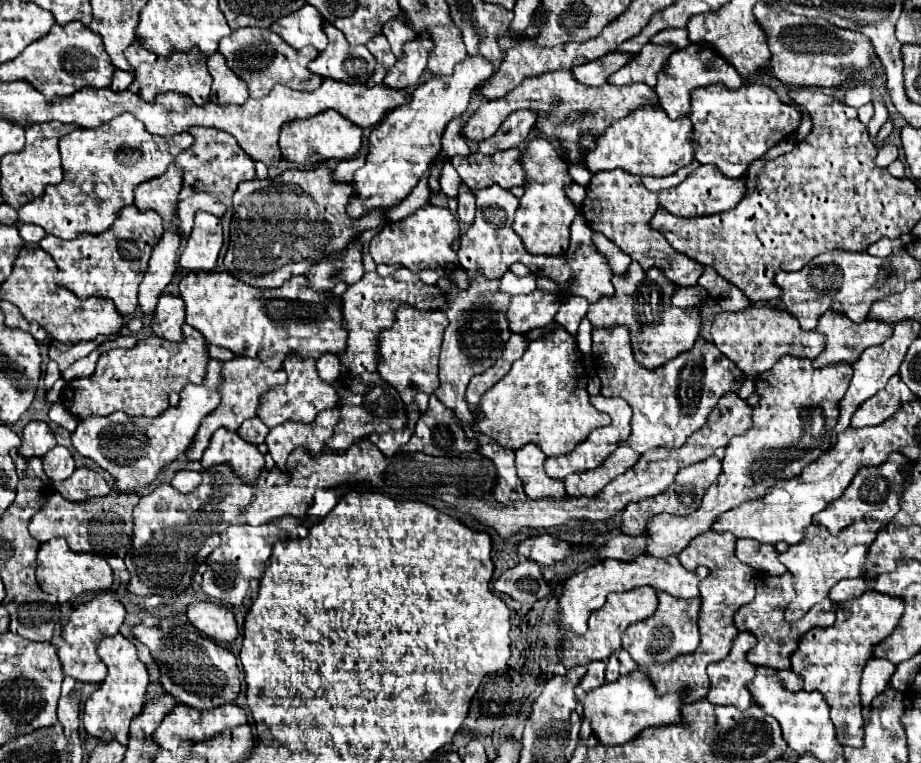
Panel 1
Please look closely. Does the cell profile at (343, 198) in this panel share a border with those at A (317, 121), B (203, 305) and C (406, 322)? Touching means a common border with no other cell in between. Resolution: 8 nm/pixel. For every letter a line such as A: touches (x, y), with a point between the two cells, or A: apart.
A: touches (314, 166)
B: touches (260, 286)
C: apart

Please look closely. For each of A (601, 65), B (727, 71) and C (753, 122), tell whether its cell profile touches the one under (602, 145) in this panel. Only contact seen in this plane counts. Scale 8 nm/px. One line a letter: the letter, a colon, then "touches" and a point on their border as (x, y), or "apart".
A: apart
B: touches (669, 116)
C: touches (692, 137)

